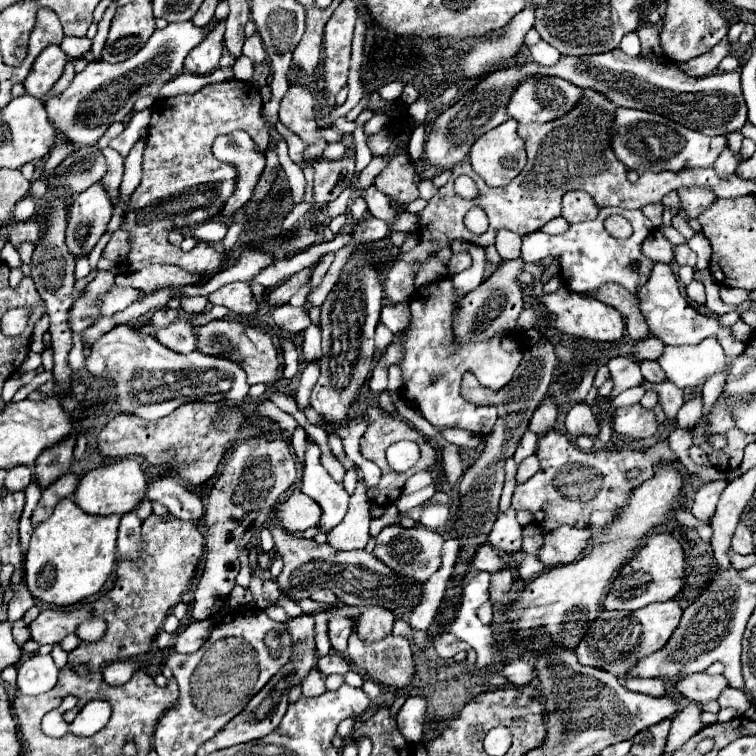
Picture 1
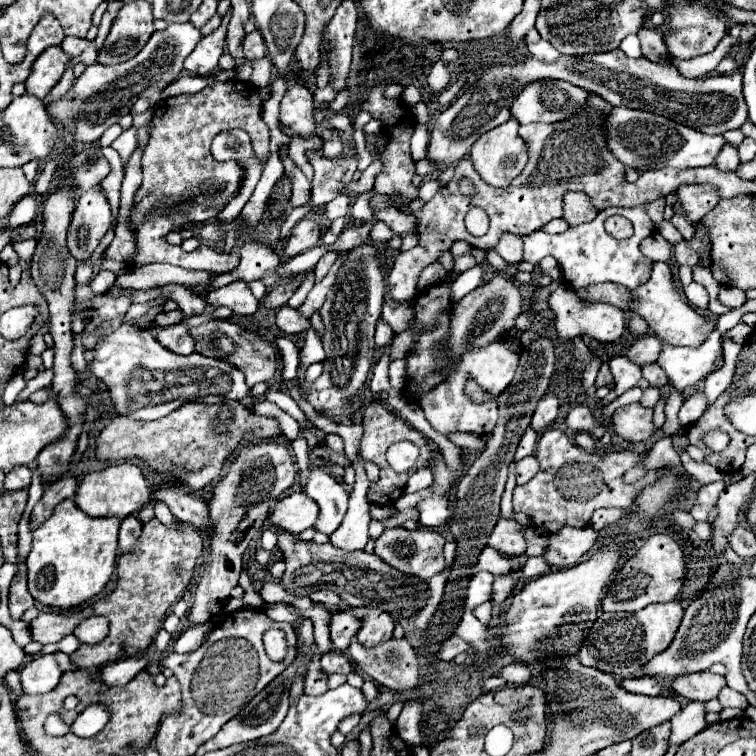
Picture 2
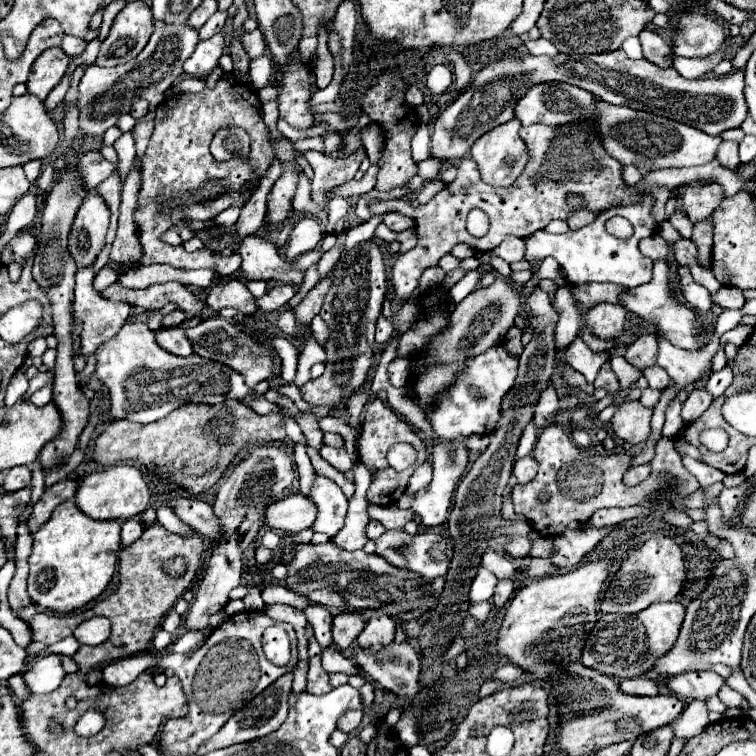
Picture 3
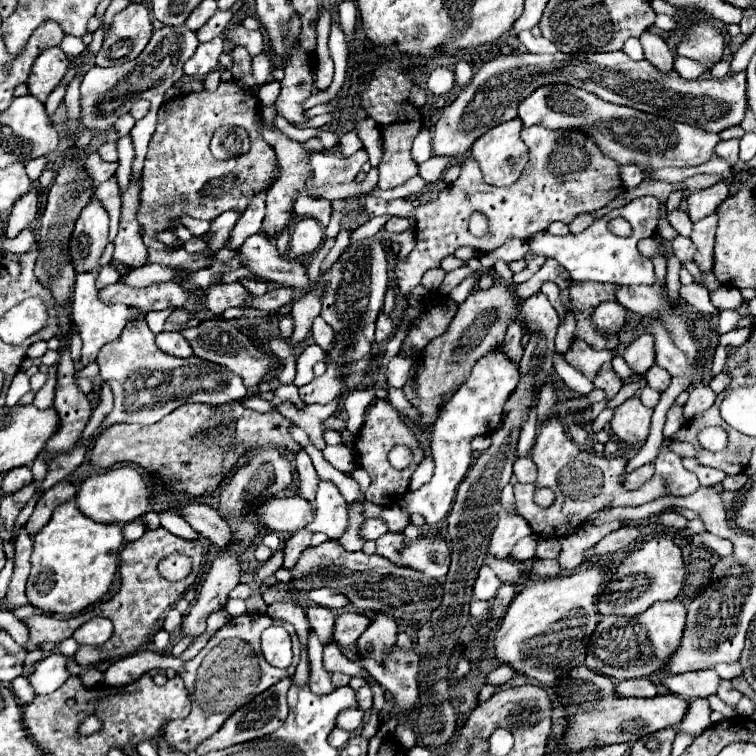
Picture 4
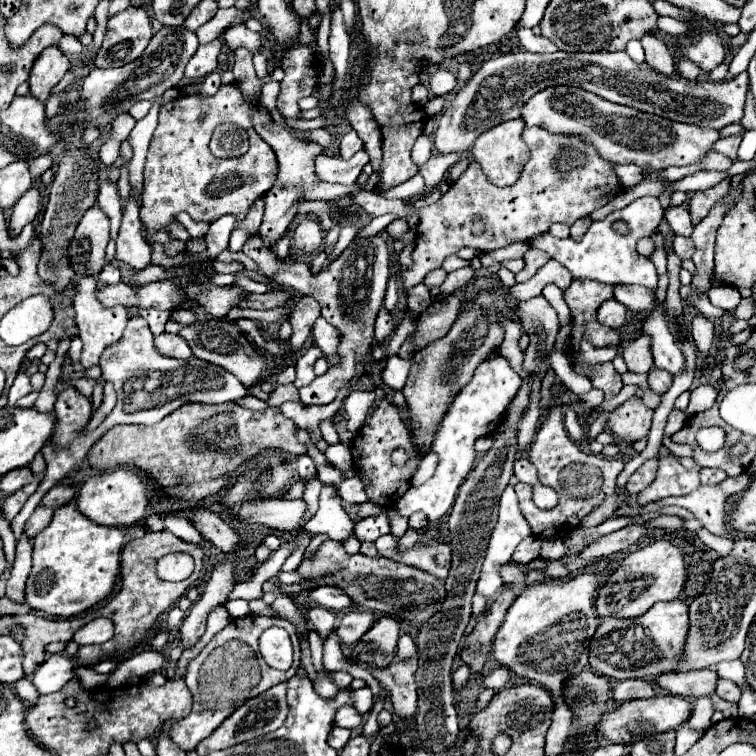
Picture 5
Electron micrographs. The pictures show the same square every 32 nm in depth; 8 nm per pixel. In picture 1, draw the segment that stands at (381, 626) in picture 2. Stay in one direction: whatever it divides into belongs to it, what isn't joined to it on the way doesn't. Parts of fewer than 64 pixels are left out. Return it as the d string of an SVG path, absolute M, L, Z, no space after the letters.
M368 606L356 618L356 630L364 640L380 640L392 632L394 614L382 606Z

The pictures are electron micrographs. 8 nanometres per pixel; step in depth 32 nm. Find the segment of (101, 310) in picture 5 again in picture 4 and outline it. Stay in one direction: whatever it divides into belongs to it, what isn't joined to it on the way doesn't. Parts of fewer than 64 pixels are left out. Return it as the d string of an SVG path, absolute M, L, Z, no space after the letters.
M82 272L76 275L76 282L74 290L74 300L72 300L72 320L74 324L80 328L80 336L82 336L82 356L84 356L84 364L88 364L90 360L96 358L98 350L116 340L122 332L122 328L126 326L126 322L130 320L130 314L132 310L124 304L104 304L100 298L98 298L98 290L95 286L95 281L98 272Z

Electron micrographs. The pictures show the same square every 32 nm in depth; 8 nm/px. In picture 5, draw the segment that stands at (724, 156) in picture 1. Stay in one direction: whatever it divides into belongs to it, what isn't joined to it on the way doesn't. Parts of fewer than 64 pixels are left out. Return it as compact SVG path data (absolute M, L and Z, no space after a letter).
M730 136L730 138L720 138L714 144L714 150L728 156L732 162L736 162L736 152L738 152L738 144L740 144L742 136Z

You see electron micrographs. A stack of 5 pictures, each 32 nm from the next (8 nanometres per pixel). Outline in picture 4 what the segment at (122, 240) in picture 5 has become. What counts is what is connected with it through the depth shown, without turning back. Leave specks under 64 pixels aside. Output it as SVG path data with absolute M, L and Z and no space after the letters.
M130 176L128 188L122 192L122 216L120 216L120 230L114 240L114 254L112 260L122 262L130 268L144 266L146 262L146 246L142 244L140 224L136 220L136 210L140 204L140 180Z

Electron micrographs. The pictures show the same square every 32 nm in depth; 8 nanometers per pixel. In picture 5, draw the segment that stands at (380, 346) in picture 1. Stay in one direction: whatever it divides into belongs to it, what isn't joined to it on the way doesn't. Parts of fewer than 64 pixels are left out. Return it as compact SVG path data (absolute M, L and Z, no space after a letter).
M382 308L376 318L376 342L386 342L392 332L394 332L394 322L392 322L390 314Z

